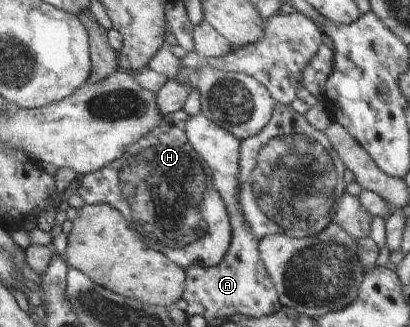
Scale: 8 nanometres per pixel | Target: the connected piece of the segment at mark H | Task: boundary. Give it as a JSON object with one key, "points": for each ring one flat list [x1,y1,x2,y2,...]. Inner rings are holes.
{"points":[[183,109,165,115,157,128,129,146,118,160,79,177,77,195,85,204,103,203,116,208,122,217,133,223,140,241,163,253,182,269,192,266,209,268,224,259,232,241,232,232,226,204,213,185,212,169,199,157,186,137,185,123,188,118]]}

